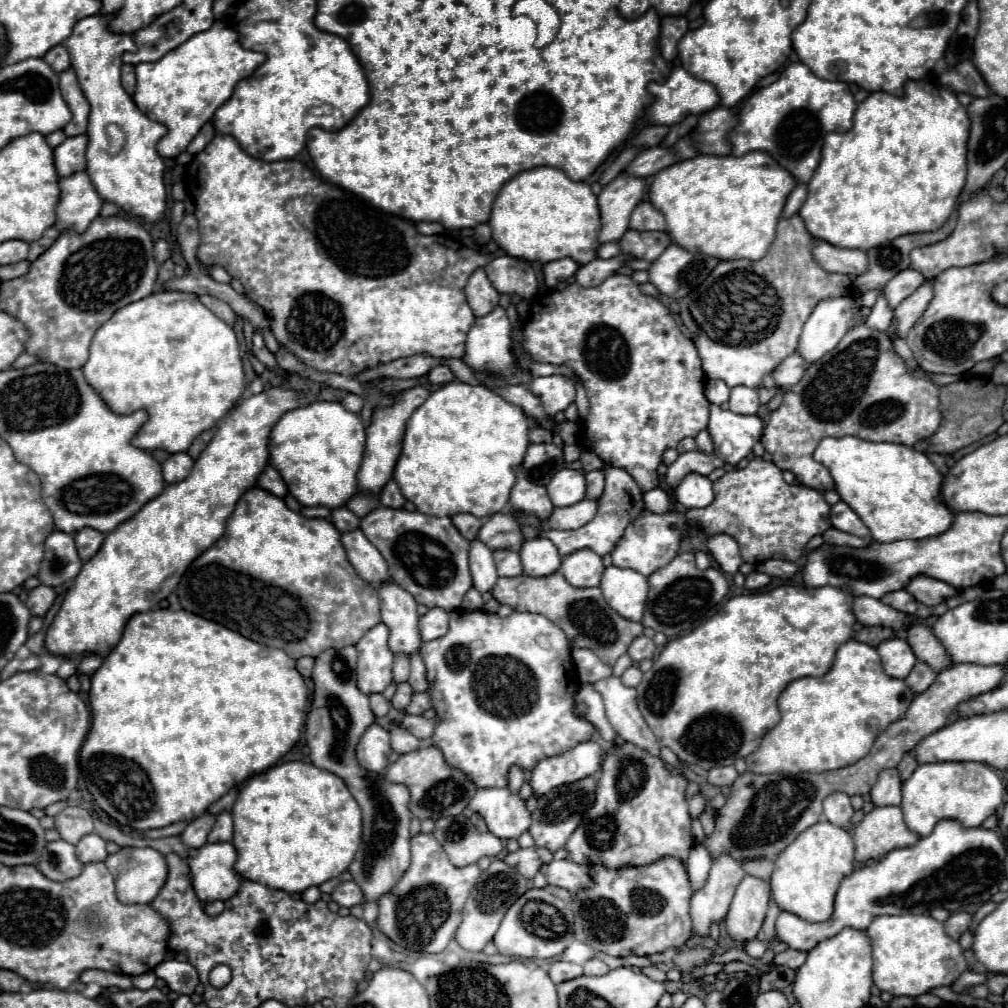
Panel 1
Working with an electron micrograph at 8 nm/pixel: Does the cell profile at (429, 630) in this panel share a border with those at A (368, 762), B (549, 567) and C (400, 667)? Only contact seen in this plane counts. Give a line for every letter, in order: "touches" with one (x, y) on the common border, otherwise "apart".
A: apart
B: apart
C: apart

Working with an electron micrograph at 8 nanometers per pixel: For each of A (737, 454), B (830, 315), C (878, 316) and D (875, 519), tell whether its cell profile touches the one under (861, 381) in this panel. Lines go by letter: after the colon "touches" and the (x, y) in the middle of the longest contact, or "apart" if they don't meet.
A: touches (762, 432)
B: touches (833, 348)
C: touches (873, 328)
D: touches (858, 438)

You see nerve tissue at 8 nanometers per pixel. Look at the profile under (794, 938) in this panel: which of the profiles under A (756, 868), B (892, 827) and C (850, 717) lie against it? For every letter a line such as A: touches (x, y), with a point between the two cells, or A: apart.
A: apart
B: touches (890, 850)
C: apart

